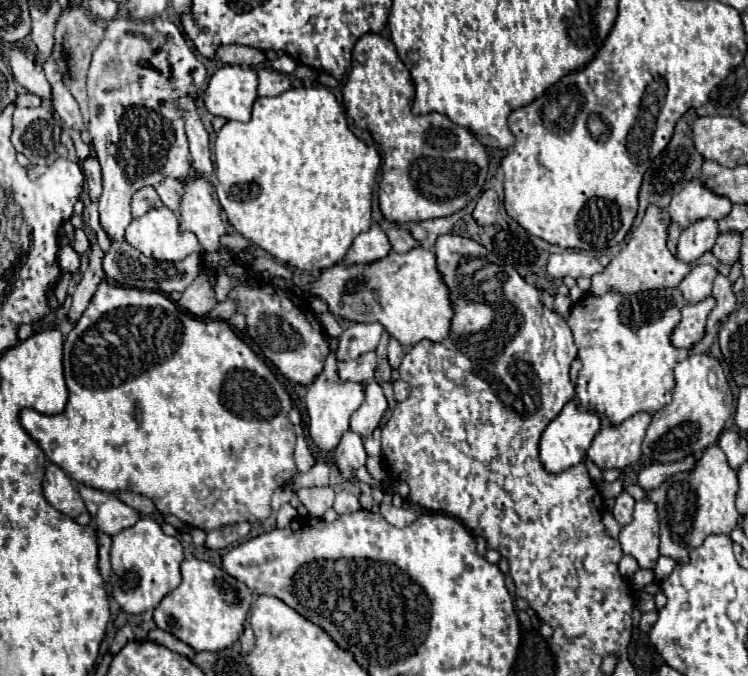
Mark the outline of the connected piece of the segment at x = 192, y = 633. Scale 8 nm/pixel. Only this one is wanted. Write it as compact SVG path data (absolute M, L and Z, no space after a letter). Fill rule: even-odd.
M196 558L184 560L180 570L182 584L166 594L154 610L156 626L186 642L196 652L218 652L232 646L242 634L252 604L252 592L248 586L226 574L222 568Z

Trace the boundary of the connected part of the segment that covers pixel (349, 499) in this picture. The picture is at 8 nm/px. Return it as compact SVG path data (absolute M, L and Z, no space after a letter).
M338 492L336 500L334 500L334 510L338 514L350 514L350 512L358 512L360 510L360 502L354 494L350 492Z

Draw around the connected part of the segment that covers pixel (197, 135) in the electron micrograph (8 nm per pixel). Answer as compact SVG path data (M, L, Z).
M182 98L180 110L186 118L186 136L190 142L190 164L198 176L210 176L214 172L210 160L210 146L208 146L208 132L204 130L200 116L190 98Z

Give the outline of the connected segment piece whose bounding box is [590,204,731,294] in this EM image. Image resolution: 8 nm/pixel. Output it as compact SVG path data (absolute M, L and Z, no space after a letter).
M656 204L648 206L642 224L632 232L626 248L622 252L618 252L616 256L612 256L610 264L600 274L592 276L590 294L604 294L606 290L642 292L642 290L652 290L652 288L674 288L674 286L678 286L682 282L682 278L692 268L700 264L712 264L723 275L730 273L731 267L719 262L711 252L703 254L699 259L690 264L680 262L676 256L672 256L670 250L666 248L668 224L670 224L670 220L668 220L668 216L664 214L664 210L660 206L656 206Z

